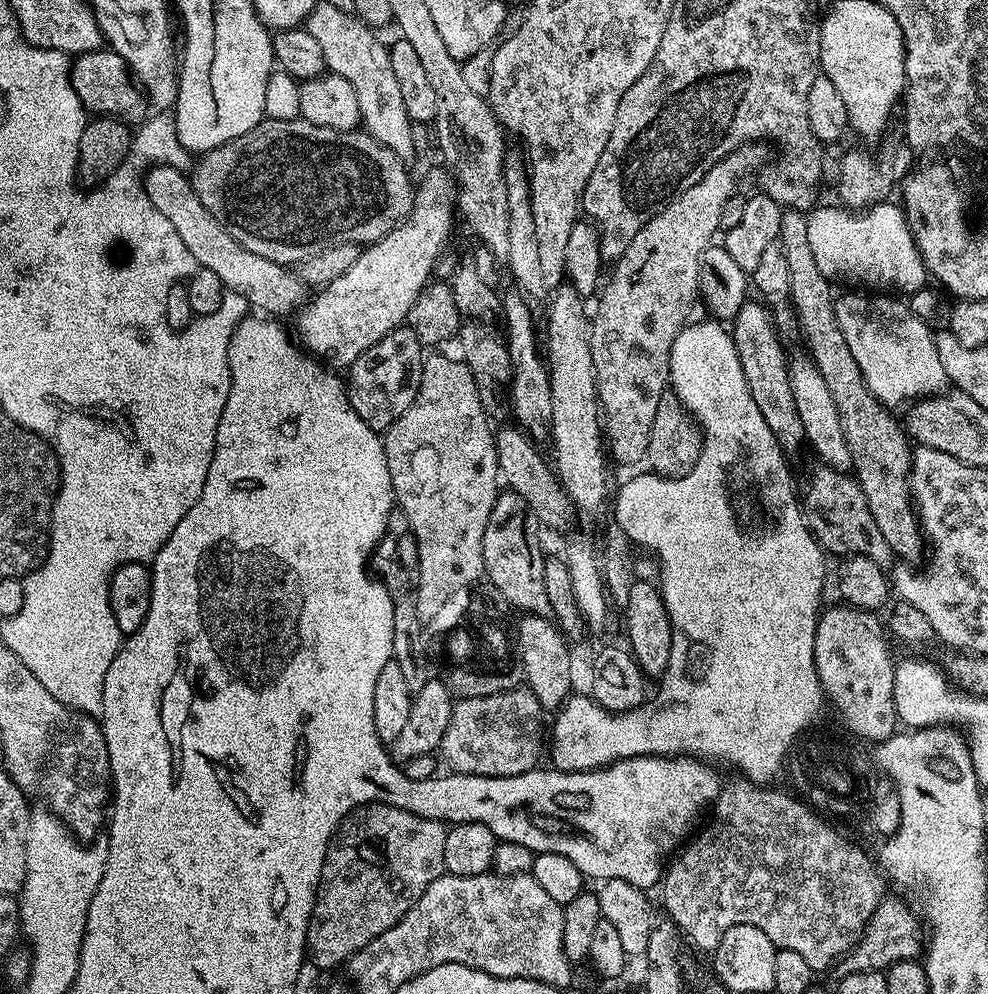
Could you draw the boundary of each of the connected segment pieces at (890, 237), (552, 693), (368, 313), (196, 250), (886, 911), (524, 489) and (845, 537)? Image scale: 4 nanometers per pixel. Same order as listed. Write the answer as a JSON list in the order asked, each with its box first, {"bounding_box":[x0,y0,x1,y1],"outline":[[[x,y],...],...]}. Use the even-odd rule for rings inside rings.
[{"bounding_box":[806,202,929,294],"outline":[[[877,202],[867,210],[852,211],[843,207],[823,208],[817,206],[807,213],[806,234],[810,241],[810,251],[818,265],[818,270],[830,282],[841,280],[844,286],[859,286],[864,290],[875,290],[880,294],[911,294],[929,283],[928,269],[920,257],[918,246],[908,228],[908,219],[899,203]]]},{"bounding_box":[514,614,574,709],"outline":[[[524,614],[519,618],[521,619],[520,625],[514,628],[514,643],[517,652],[520,653],[520,660],[524,664],[523,683],[534,694],[534,698],[538,698],[541,709],[559,709],[560,705],[574,692],[574,688],[572,688],[572,656],[568,653],[569,641],[564,639],[563,632],[556,627],[549,617]]]},{"bounding_box":[295,171,458,369],"outline":[[[447,171],[432,172],[424,181],[419,181],[412,197],[412,209],[408,217],[394,230],[390,230],[381,240],[367,245],[361,251],[358,262],[346,270],[346,274],[338,274],[334,282],[323,285],[316,297],[305,303],[295,313],[296,332],[299,343],[311,355],[322,358],[325,365],[333,369],[347,369],[357,358],[374,342],[386,338],[394,329],[401,327],[408,319],[408,311],[414,306],[414,302],[433,279],[436,263],[445,255],[444,247],[452,236],[452,219],[457,219],[458,205],[456,203],[456,181]]]},{"bounding_box":[142,164,306,318],"outline":[[[153,164],[143,173],[142,179],[150,202],[154,202],[165,218],[170,218],[170,226],[178,230],[178,238],[182,238],[186,250],[190,250],[193,261],[199,267],[218,274],[229,293],[242,294],[255,311],[256,308],[260,311],[257,313],[272,318],[284,318],[288,311],[291,313],[305,303],[306,285],[299,275],[291,267],[262,258],[254,254],[254,250],[246,250],[246,246],[230,238],[218,218],[202,206],[198,194],[192,189],[191,179],[181,169],[169,164]]]},{"bounding_box":[834,898,921,978],"outline":[[[885,898],[880,901],[880,905],[868,919],[868,924],[864,927],[864,933],[860,935],[859,942],[836,961],[834,972],[837,972],[837,977],[843,978],[859,972],[884,972],[891,964],[897,964],[903,960],[914,960],[921,955],[921,921],[917,913],[903,899],[900,900]]]},{"bounding_box":[495,424,576,528],"outline":[[[510,424],[495,431],[495,452],[498,458],[501,477],[511,491],[522,495],[536,519],[543,527],[566,528],[573,518],[576,510],[564,488],[561,487],[553,467],[544,460],[536,450],[537,445],[531,440],[523,429]]]},{"bounding_box":[802,462,894,570],"outline":[[[821,462],[816,466],[808,476],[808,485],[802,488],[802,511],[808,529],[820,547],[828,554],[840,552],[865,556],[878,562],[878,566],[885,570],[891,569],[894,564],[893,550],[886,538],[882,538],[882,530],[878,530],[874,514],[870,514],[870,502],[866,502],[866,494],[855,475]]]}]

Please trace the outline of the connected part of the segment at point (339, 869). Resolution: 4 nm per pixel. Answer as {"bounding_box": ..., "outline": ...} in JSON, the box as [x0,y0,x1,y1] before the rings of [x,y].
{"bounding_box":[306,802,446,968],"outline":[[[379,802],[375,804],[366,804],[349,812],[348,815],[344,817],[343,824],[336,829],[336,835],[333,836],[332,842],[328,846],[328,853],[324,856],[322,874],[320,875],[318,890],[316,891],[316,901],[312,907],[312,917],[308,923],[308,946],[306,952],[310,957],[311,963],[313,960],[320,968],[336,968],[339,964],[347,965],[352,957],[357,956],[366,945],[370,942],[374,942],[374,938],[386,934],[386,930],[393,928],[400,919],[416,905],[418,898],[422,898],[426,886],[430,882],[437,880],[438,877],[445,875],[445,854],[446,828],[441,821],[422,818],[418,814],[410,814],[401,808],[395,808],[389,804],[382,804]]]}

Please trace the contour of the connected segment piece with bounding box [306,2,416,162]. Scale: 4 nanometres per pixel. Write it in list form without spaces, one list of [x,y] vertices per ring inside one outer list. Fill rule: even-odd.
[[[318,2],[306,21],[308,33],[322,46],[325,69],[350,82],[354,94],[358,94],[358,110],[363,131],[373,136],[382,146],[394,150],[400,160],[411,161],[416,152],[416,136],[412,133],[414,121],[406,114],[406,102],[402,102],[402,90],[394,75],[392,54],[387,43],[379,40],[359,16],[327,2]]]

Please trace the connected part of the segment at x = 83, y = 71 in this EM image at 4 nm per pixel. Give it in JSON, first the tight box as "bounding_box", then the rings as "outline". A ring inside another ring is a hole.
{"bounding_box":[72,50,150,126],"outline":[[[97,50],[79,53],[72,60],[72,88],[89,113],[115,117],[129,126],[143,124],[150,115],[148,97],[136,83],[128,63],[117,52]]]}

